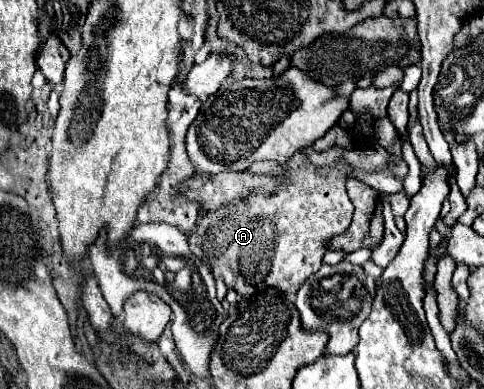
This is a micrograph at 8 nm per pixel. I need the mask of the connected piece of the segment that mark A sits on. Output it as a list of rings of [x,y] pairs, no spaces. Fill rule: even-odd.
[[[305,150],[295,152],[295,156],[287,160],[283,176],[279,176],[283,182],[279,192],[271,196],[265,192],[251,192],[245,202],[239,200],[239,204],[225,204],[215,212],[207,212],[195,226],[195,232],[189,234],[191,252],[211,268],[215,278],[221,278],[227,288],[233,288],[239,296],[253,296],[267,286],[281,292],[297,292],[307,276],[321,268],[329,242],[343,234],[351,224],[353,204],[345,190],[345,180],[351,170],[353,168],[345,158],[337,158],[329,166],[315,166],[309,162]]]

